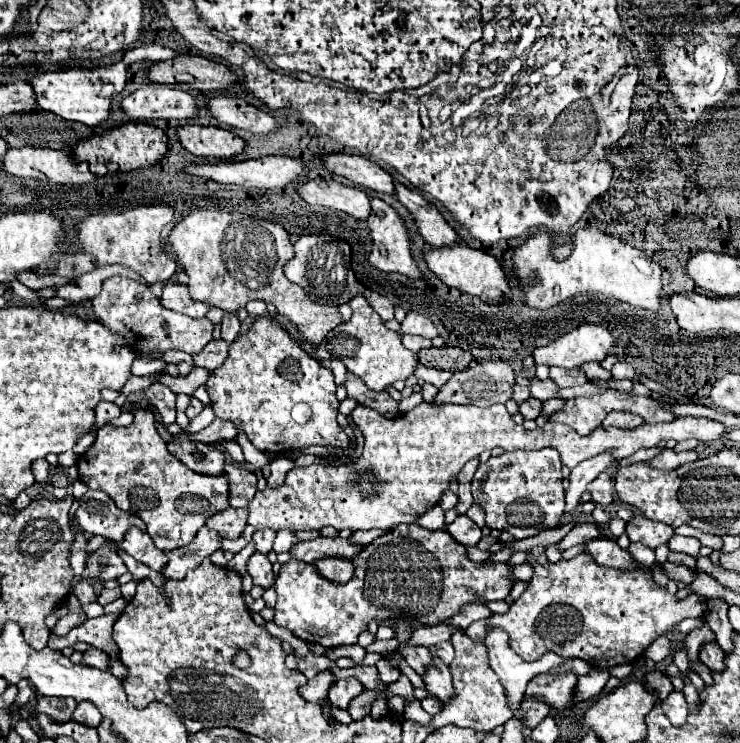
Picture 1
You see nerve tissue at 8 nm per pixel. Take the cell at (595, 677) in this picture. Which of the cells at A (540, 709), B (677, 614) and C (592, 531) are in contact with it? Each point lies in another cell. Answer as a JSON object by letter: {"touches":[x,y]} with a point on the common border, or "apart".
{"A":"apart","B":{"touches":[599,668]},"C":"apart"}

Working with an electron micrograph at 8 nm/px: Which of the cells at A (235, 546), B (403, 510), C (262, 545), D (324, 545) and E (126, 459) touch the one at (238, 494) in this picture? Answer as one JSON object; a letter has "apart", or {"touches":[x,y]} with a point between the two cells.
{"A":"apart","B":{"touches":[251,499]},"C":"apart","D":"apart","E":{"touches":[228,488]}}

